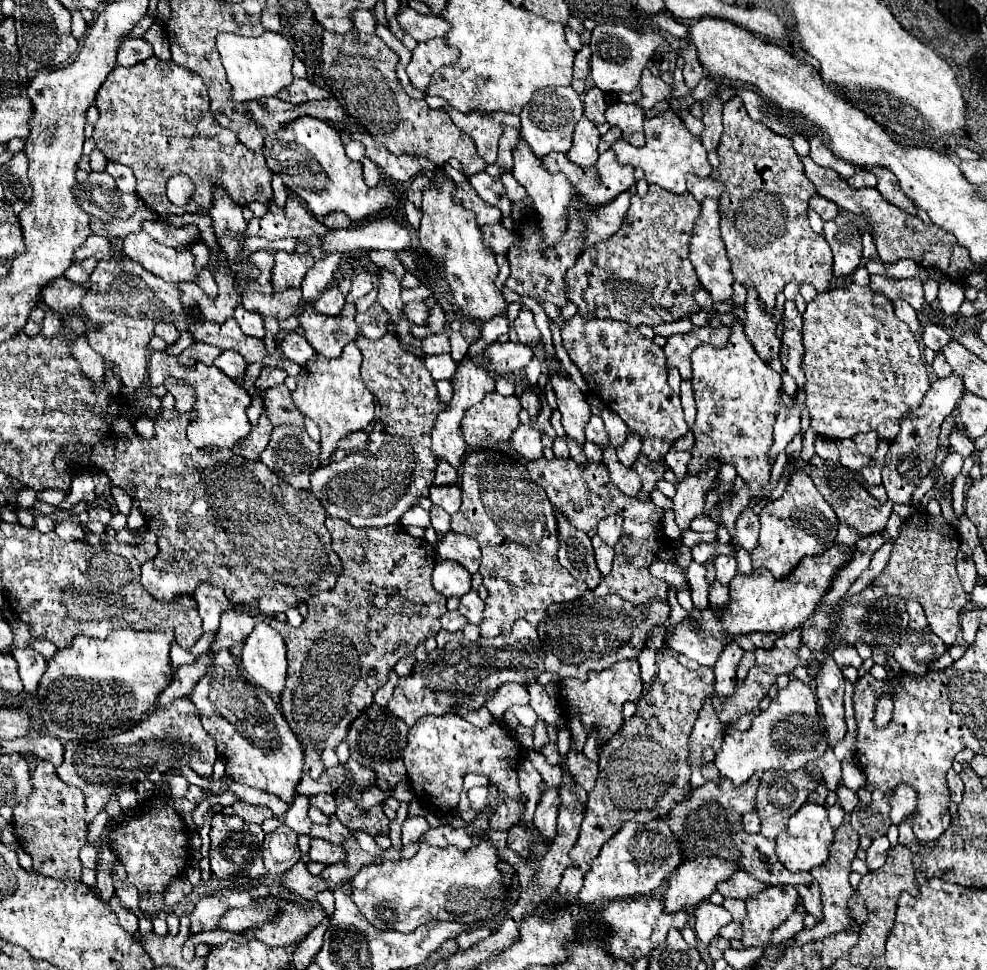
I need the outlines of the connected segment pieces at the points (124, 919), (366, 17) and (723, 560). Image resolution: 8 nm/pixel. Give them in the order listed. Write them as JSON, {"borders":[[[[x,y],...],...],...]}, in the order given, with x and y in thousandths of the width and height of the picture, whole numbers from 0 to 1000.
{"borders":[[[[114,924],[112,928],[110,928],[110,932],[112,932],[112,938],[119,942],[119,946],[123,948],[123,955],[129,959],[129,961],[133,961],[133,963],[137,963],[139,961],[139,944],[133,940],[133,938],[129,938],[129,936],[125,936],[123,934],[123,930]]],[[[362,10],[362,12],[358,14],[358,21],[360,21],[360,29],[362,29],[364,33],[374,33],[374,35],[378,35],[378,33],[382,31],[382,21],[380,21],[380,16],[378,16],[376,10]]],[[[726,573],[724,590],[726,590],[726,598],[733,604],[737,604],[737,600],[741,600],[741,596],[747,592],[747,577],[743,573]]]]}

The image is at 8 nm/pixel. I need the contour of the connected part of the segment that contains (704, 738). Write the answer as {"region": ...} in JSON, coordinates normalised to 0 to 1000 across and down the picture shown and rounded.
{"region":[[[722,720],[712,724],[712,732],[708,732],[704,751],[700,755],[700,769],[698,769],[698,790],[712,794],[716,784],[712,781],[714,771],[728,773],[733,765],[733,746],[728,744],[728,732],[722,728]]]}

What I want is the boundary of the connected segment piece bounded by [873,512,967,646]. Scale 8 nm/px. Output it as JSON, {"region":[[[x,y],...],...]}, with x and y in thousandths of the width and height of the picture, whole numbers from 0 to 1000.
{"region":[[[925,528],[913,542],[913,551],[907,557],[901,581],[895,592],[884,600],[901,604],[901,612],[913,616],[927,616],[933,621],[941,647],[959,664],[968,664],[972,652],[972,633],[980,623],[980,612],[968,588],[968,573],[972,565],[972,548],[957,538],[955,532],[941,528]]]}

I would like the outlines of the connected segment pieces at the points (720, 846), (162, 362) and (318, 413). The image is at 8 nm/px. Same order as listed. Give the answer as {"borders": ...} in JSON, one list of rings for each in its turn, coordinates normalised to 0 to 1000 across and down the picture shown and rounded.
{"borders":[[[[763,798],[753,810],[743,810],[739,804],[728,802],[726,806],[714,806],[710,812],[704,812],[698,816],[698,821],[684,829],[670,845],[674,845],[688,868],[694,885],[704,885],[708,880],[724,882],[724,885],[753,885],[749,897],[755,901],[761,901],[763,905],[777,909],[777,911],[801,911],[807,915],[810,924],[814,926],[814,932],[820,942],[824,942],[828,948],[834,946],[832,942],[832,930],[830,930],[830,915],[828,909],[820,899],[797,899],[797,895],[787,889],[785,878],[779,876],[779,866],[775,864],[767,866],[767,860],[757,860],[753,856],[751,843],[755,837],[765,833],[765,819],[769,812],[769,800]]],[[[155,361],[153,371],[151,371],[151,396],[163,398],[163,396],[167,396],[169,390],[187,392],[198,402],[200,412],[196,416],[196,423],[200,425],[200,429],[189,439],[189,452],[196,460],[200,460],[200,462],[210,462],[210,460],[234,462],[254,445],[254,437],[248,429],[248,421],[254,416],[254,408],[250,406],[250,402],[246,402],[234,390],[230,390],[222,379],[206,377],[202,373],[198,377],[185,377],[179,371],[179,367],[169,365],[167,361]]],[[[352,355],[348,359],[348,365],[337,371],[319,365],[301,388],[301,402],[297,404],[297,414],[305,423],[305,427],[315,431],[325,443],[325,476],[331,476],[335,472],[335,468],[341,464],[341,456],[348,449],[360,443],[368,443],[378,433],[380,414],[366,392],[364,377],[366,361],[360,355]]]]}

